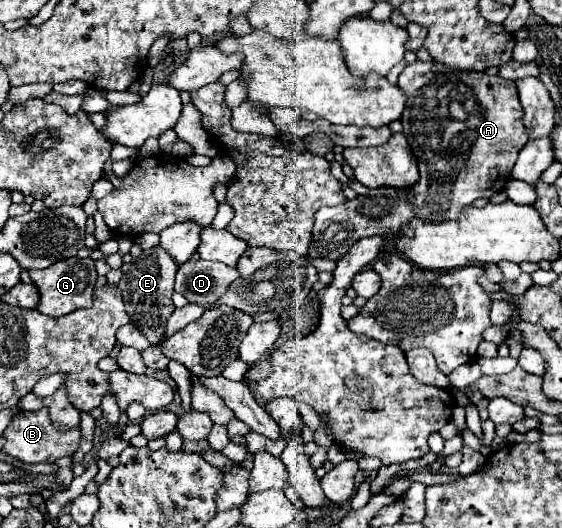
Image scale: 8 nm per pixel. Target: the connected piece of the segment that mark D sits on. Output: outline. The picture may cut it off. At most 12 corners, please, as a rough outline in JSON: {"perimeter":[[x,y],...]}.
{"perimeter":[[184,262],[174,290],[190,304],[214,304],[238,270]]}

